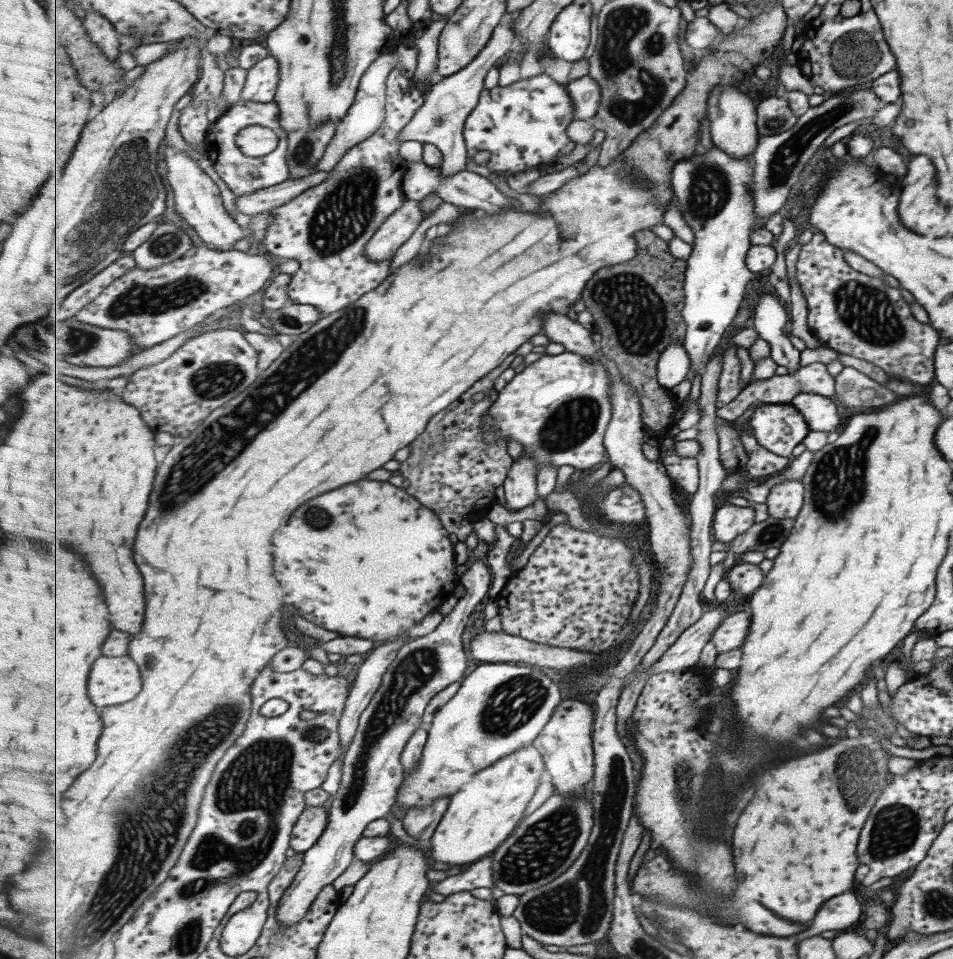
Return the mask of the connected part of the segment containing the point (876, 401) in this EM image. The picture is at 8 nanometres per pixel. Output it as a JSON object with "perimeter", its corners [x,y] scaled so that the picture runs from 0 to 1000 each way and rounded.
{"perimeter":[[[890,382],[875,393],[874,408],[874,412],[888,424],[911,425],[943,417],[939,409]]]}

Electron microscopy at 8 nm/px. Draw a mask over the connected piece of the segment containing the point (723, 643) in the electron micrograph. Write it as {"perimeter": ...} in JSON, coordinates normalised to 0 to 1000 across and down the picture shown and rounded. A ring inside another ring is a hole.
{"perimeter":[[[778,636],[766,639],[757,648],[757,652],[750,661],[746,662],[745,667],[752,674],[754,681],[765,680],[782,670],[786,654],[788,654],[788,643],[790,640],[784,640]]]}

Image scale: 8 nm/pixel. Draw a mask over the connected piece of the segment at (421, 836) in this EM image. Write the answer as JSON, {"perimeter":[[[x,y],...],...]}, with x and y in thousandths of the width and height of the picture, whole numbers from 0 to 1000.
{"perimeter":[[[467,830],[461,834],[456,834],[456,838],[452,838],[447,845],[433,844],[422,852],[423,863],[429,872],[440,877],[452,877],[461,861],[461,857],[467,852],[471,842],[473,830]]]}

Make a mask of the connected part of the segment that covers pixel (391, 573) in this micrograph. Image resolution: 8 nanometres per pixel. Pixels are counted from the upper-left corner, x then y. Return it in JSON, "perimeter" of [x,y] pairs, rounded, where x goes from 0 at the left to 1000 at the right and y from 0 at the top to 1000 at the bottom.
{"perimeter":[[[377,501],[375,505],[366,505],[362,509],[354,509],[349,513],[341,513],[341,517],[333,517],[333,521],[324,521],[324,526],[318,526],[310,536],[307,542],[303,542],[299,555],[293,559],[295,571],[301,571],[301,576],[291,578],[291,601],[295,601],[295,609],[299,613],[305,613],[305,630],[312,632],[318,644],[328,649],[341,657],[353,659],[357,663],[370,663],[370,665],[383,665],[391,669],[412,669],[419,666],[421,661],[444,649],[452,638],[473,621],[477,621],[480,611],[485,609],[480,586],[477,586],[477,567],[471,561],[471,552],[467,551],[462,538],[453,530],[440,523],[438,518],[433,519],[427,515],[427,511],[412,507],[410,503],[398,503],[398,501]]]}

